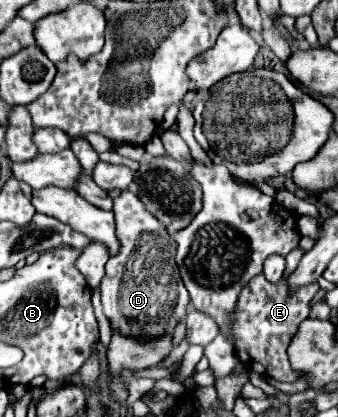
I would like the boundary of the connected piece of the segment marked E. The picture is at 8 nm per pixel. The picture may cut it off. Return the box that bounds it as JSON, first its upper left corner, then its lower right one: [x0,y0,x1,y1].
[230,274,320,382]

